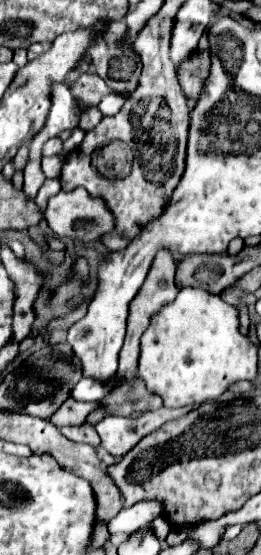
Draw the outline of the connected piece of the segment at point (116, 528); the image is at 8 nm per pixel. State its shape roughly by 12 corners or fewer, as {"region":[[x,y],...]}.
{"region":[[142,500],[108,522],[110,534],[132,534],[152,522],[160,500]]}

